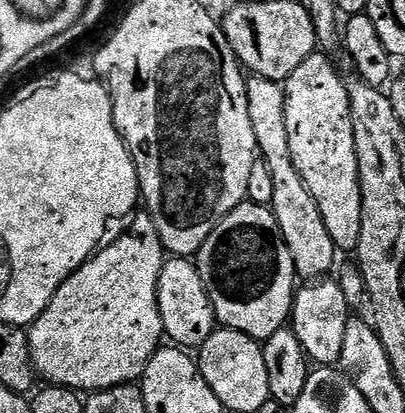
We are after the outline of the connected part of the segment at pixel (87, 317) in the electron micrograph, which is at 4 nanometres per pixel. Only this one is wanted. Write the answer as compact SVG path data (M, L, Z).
M146 226L134 236L121 236L114 244L108 244L59 286L47 310L39 314L34 324L28 325L29 349L36 375L50 385L92 394L103 388L134 383L143 375L147 362L162 343L157 287L167 253L161 239L152 227Z

